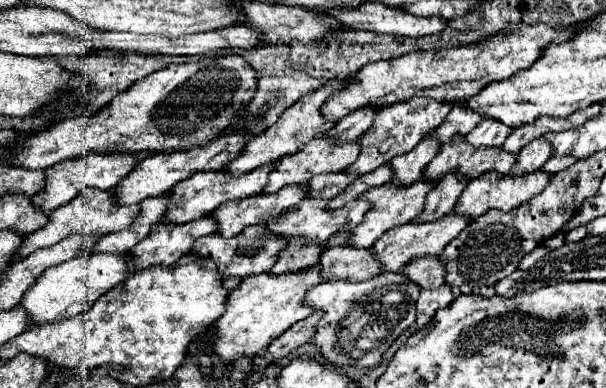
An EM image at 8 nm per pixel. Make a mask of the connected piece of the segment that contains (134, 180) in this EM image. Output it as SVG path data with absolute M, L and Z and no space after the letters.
M236 131L236 133L224 133L224 135L216 137L214 141L210 141L208 145L194 147L194 149L190 149L186 153L184 151L154 153L154 155L142 159L140 163L136 163L132 167L132 171L126 175L126 179L122 179L116 185L114 193L118 195L118 203L134 205L134 203L142 203L148 197L162 197L178 181L184 181L184 179L188 179L194 173L200 173L200 171L220 171L222 167L226 167L226 163L230 163L230 159L236 159L236 155L244 149L248 139L250 139L250 135L246 135L244 131Z

